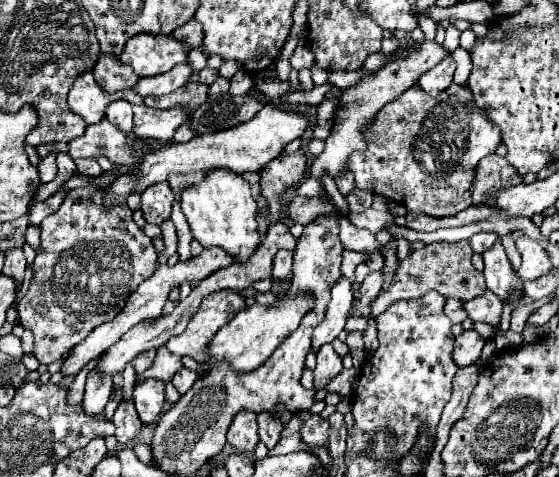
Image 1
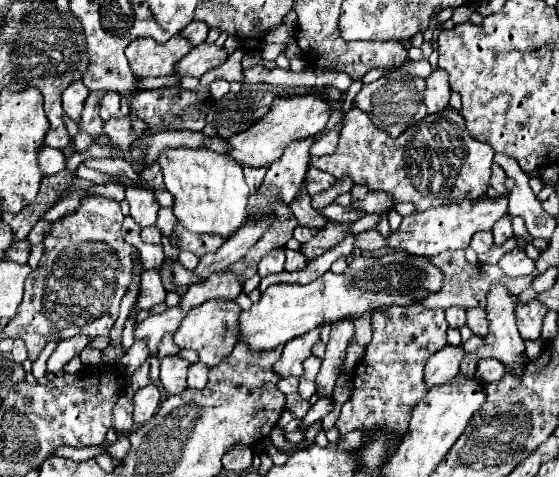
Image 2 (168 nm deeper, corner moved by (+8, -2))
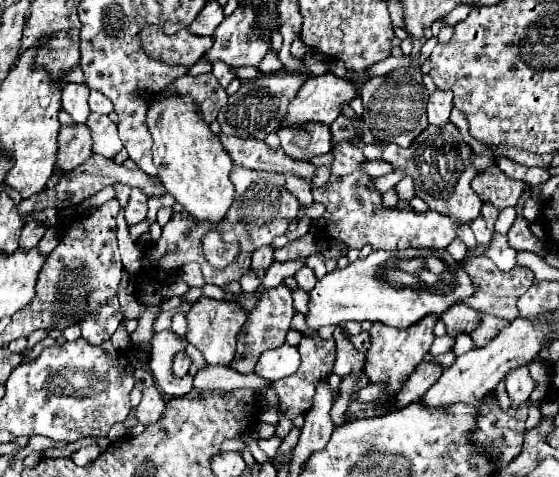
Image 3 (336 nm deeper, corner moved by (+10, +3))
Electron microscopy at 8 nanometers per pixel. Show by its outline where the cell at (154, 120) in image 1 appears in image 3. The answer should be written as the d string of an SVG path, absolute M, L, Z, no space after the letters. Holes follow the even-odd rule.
M91 113L85 125L89 125L89 131L93 135L93 153L113 159L123 149L121 139L117 135L117 125L109 117Z

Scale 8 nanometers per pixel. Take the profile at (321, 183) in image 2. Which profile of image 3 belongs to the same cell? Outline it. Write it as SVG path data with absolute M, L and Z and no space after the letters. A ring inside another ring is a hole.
M219 135L223 147L229 151L231 159L237 165L259 169L259 171L277 171L277 173L293 173L303 179L313 179L315 169L311 163L301 163L289 155L285 155L281 149L271 149L269 145L261 141L243 141L233 135Z

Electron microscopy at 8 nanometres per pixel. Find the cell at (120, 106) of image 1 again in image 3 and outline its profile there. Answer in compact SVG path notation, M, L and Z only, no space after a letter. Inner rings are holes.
M91 89L89 107L91 107L91 111L101 113L101 115L109 115L113 111L113 103L105 95L101 95L101 91L95 91L95 89Z

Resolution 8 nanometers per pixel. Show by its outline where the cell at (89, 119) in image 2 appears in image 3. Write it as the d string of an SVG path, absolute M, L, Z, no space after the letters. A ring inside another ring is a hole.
M83 123L75 127L61 127L57 169L65 175L91 157L91 133Z

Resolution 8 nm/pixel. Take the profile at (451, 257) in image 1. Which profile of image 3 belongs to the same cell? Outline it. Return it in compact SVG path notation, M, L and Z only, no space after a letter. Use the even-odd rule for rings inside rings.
M489 257L467 259L465 265L467 265L467 273L473 277L473 281L477 285L477 295L467 299L467 305L485 313L485 315L497 315L497 317L503 317L507 321L517 319L519 317L517 299L533 285L533 281L535 281L533 271L529 271L525 267L515 267L513 271L499 271Z

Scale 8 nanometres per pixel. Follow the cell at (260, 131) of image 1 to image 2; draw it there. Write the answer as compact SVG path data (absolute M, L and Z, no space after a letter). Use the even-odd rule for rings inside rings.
M305 94L305 96L289 96L289 98L277 98L271 106L271 112L263 116L263 120L255 122L251 128L237 132L235 136L223 138L225 144L229 144L229 158L235 160L239 166L249 168L263 168L275 162L287 144L295 140L303 140L309 136L315 136L325 128L329 120L329 104L321 94Z

